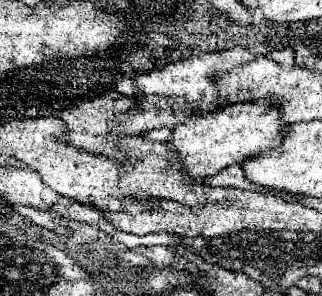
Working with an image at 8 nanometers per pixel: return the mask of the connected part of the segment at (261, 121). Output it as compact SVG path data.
M265 101L259 103L237 103L205 115L191 115L183 123L175 125L171 145L177 151L181 169L189 177L209 177L221 169L241 163L243 159L259 153L267 153L281 143L283 123L277 119L275 109L267 109Z

